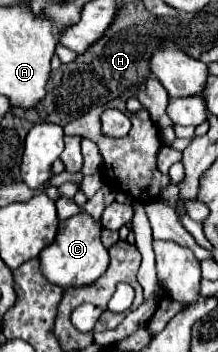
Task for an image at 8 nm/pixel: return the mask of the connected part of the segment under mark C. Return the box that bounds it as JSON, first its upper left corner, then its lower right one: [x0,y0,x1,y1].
[40,213,108,287]

